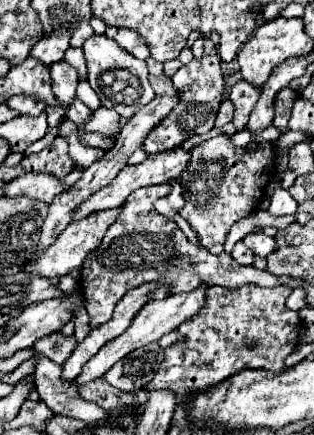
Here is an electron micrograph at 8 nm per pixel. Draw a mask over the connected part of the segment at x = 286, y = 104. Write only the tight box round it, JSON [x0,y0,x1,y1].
[274,87,298,131]

